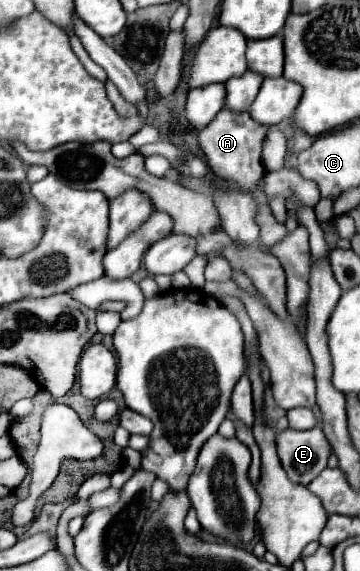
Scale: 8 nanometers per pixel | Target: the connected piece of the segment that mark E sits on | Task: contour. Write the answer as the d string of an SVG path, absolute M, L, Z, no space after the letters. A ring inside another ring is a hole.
M314 427L306 431L284 429L276 433L276 447L280 465L284 467L288 479L298 485L308 485L312 479L326 469L326 461L332 453L324 433Z

